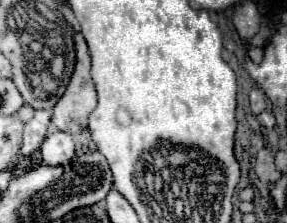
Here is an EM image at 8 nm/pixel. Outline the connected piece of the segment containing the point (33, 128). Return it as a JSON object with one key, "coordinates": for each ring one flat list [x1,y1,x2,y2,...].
{"coordinates":[[39,109,39,111,35,111,35,117,25,123,23,145,19,149,19,157,31,159,31,155,41,147,43,139,47,137,49,127,51,127,51,109]]}

